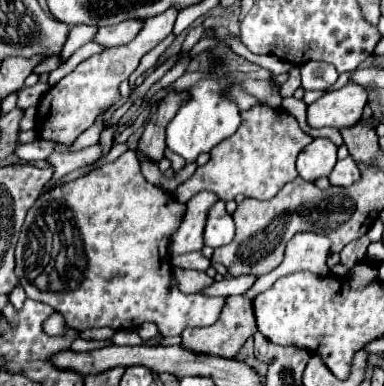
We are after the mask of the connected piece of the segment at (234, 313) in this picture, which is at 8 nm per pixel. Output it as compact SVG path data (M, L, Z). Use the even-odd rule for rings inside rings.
M230 297L230 303L224 305L220 319L210 327L194 327L182 331L182 345L198 351L198 353L210 353L220 357L236 357L238 349L244 345L244 341L256 333L256 321L254 321L254 309L252 303L244 297Z

